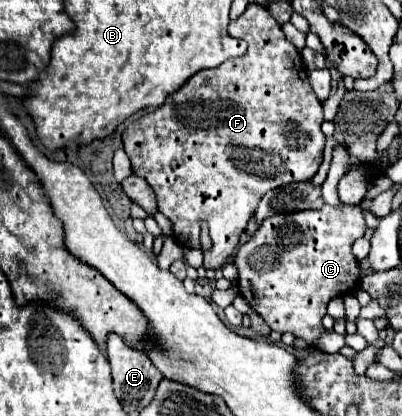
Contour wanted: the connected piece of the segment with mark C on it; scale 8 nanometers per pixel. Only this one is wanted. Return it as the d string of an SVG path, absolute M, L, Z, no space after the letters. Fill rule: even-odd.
M324 204L318 210L304 210L292 214L276 214L260 224L256 234L238 248L234 264L238 268L238 290L240 296L268 322L268 326L280 334L292 332L296 338L304 340L310 348L326 332L322 328L322 318L326 316L326 306L332 298L344 296L360 282L358 260L352 254L352 242L362 238L366 232L366 222L362 218L360 206L334 208Z

